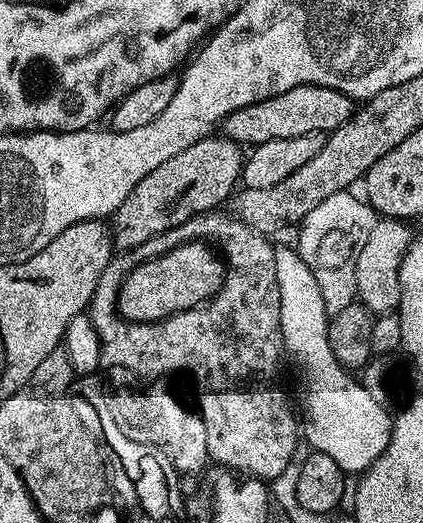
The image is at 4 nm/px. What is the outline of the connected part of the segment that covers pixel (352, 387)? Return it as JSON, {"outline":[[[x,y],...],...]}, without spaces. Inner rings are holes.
{"outline":[[[276,244],[274,246],[274,272],[277,273],[277,285],[278,293],[281,300],[281,331],[283,339],[283,347],[286,356],[288,357],[290,366],[293,365],[293,371],[295,373],[295,385],[297,387],[297,397],[301,405],[299,408],[299,420],[300,420],[300,432],[304,442],[310,444],[309,447],[314,451],[323,452],[332,457],[333,461],[337,462],[337,465],[342,467],[343,471],[349,475],[357,475],[371,467],[373,461],[388,447],[389,437],[391,436],[391,425],[393,422],[392,416],[386,412],[386,406],[384,404],[375,403],[373,397],[369,396],[369,393],[364,392],[362,382],[352,375],[352,372],[347,368],[340,365],[337,361],[336,355],[331,349],[331,342],[328,339],[328,322],[329,316],[325,309],[325,301],[322,300],[321,289],[318,288],[317,279],[313,277],[312,270],[309,269],[305,261],[300,257],[298,250],[294,246]]]}

